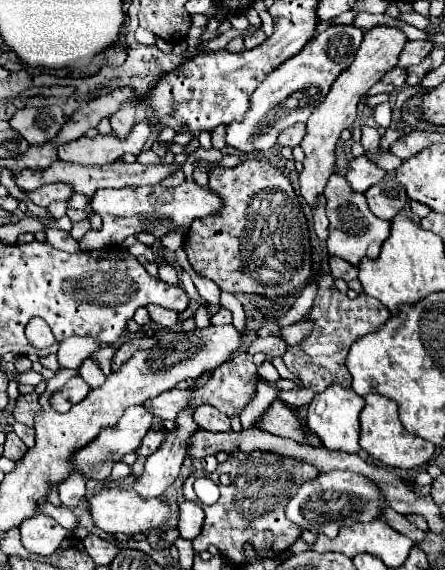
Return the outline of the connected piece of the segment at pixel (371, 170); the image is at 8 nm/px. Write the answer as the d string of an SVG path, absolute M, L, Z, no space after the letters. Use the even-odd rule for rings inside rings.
M354 157L348 165L346 179L354 191L364 193L368 187L382 181L384 175L386 175L386 171L380 169L378 165L374 165L372 161L368 161L366 157Z

